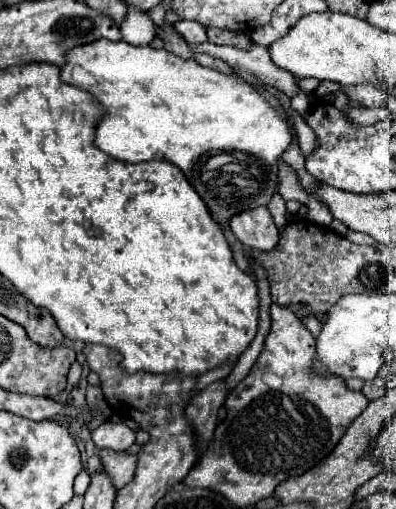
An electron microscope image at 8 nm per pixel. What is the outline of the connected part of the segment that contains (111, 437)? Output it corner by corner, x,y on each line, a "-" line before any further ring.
103,422
99,428
91,432
91,438
99,448
111,450
127,450
135,444
135,432
127,424
113,422

